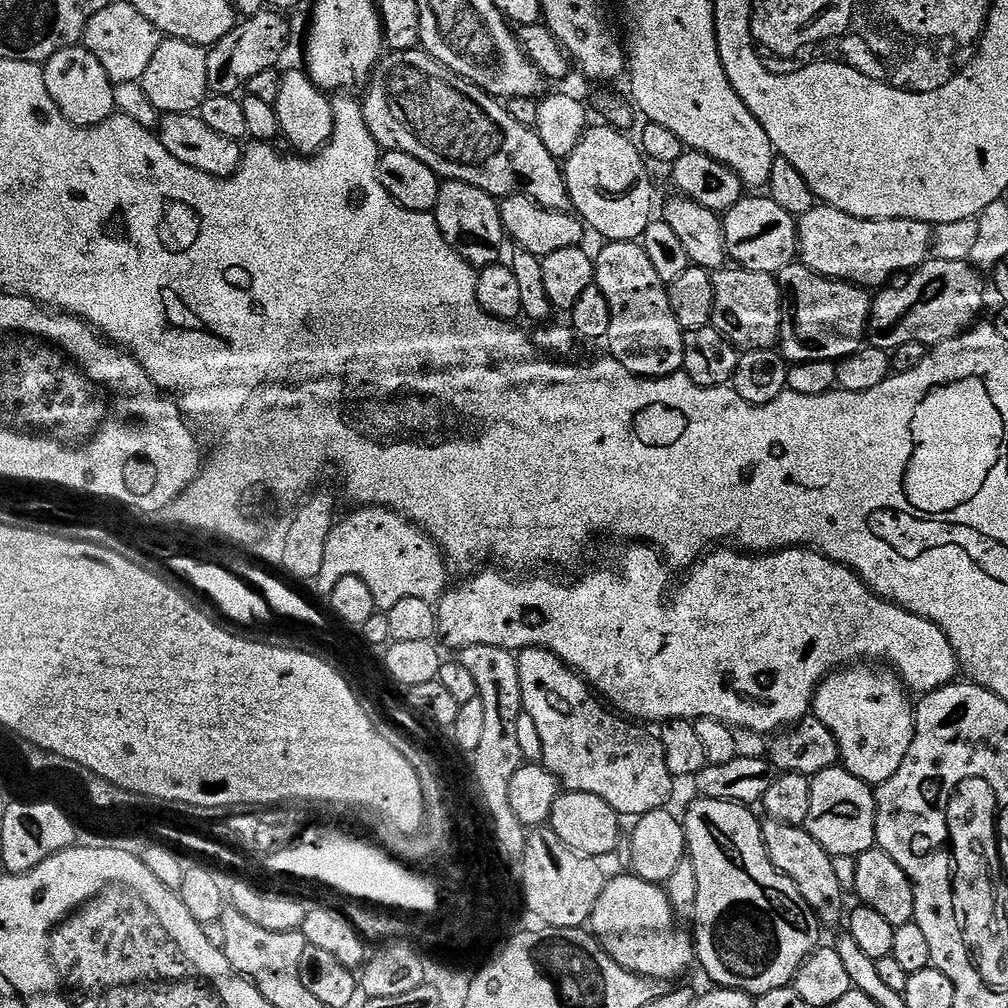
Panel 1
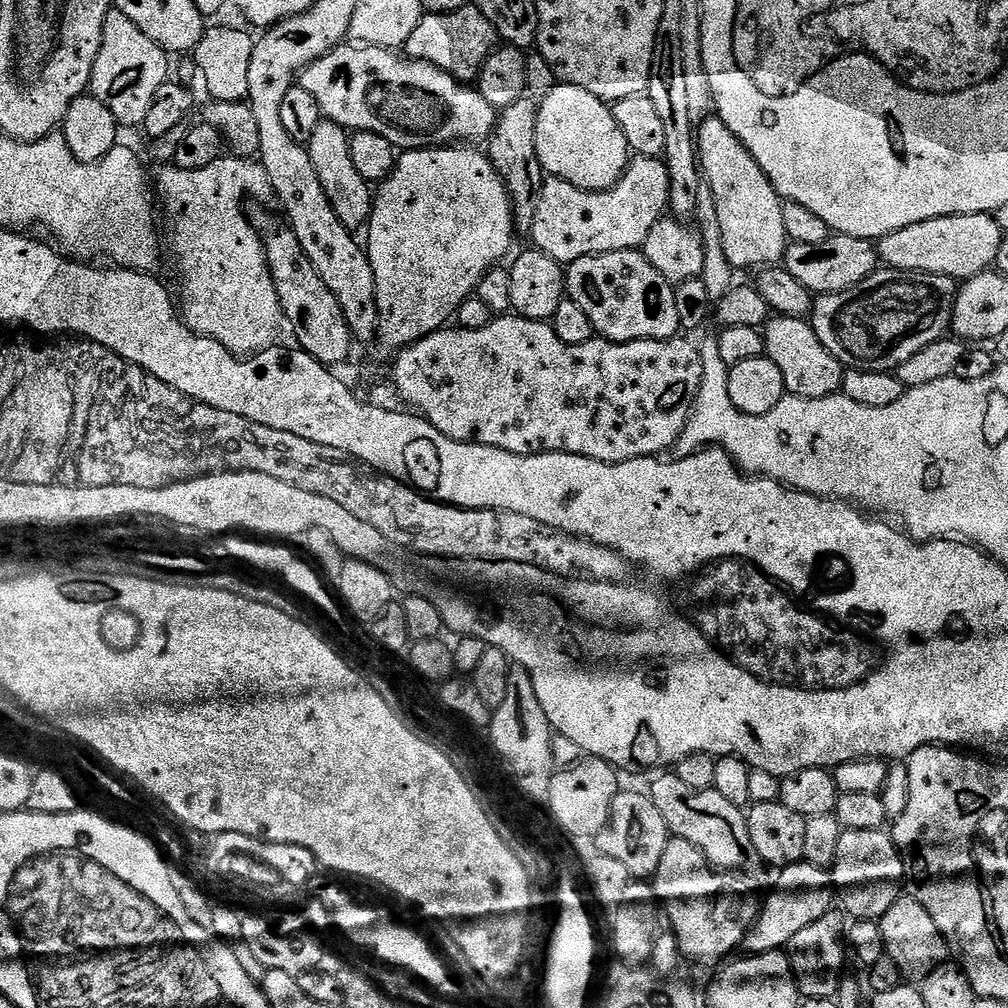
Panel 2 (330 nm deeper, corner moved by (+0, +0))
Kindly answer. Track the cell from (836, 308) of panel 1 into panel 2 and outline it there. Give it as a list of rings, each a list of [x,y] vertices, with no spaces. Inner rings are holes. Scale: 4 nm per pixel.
[[[893,268],[872,272],[858,286],[841,292],[826,292],[815,297],[810,313],[810,323],[818,334],[822,346],[845,369],[861,368],[867,372],[895,373],[902,362],[914,358],[918,350],[930,346],[930,342],[945,339],[952,324],[952,311],[958,291],[957,281],[949,276],[925,272],[896,272]]]

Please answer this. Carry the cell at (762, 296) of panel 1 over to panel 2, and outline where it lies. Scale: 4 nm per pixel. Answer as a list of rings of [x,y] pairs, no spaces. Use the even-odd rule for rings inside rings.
[[[776,314],[764,325],[762,331],[766,359],[778,366],[787,395],[798,398],[826,398],[840,392],[846,369],[838,362],[838,358],[834,358],[826,350],[826,346],[822,346],[818,334],[807,319],[799,320]]]

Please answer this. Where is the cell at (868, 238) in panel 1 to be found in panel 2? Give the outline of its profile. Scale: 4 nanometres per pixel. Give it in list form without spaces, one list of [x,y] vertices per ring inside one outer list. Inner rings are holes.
[[[987,212],[939,216],[886,234],[878,241],[878,260],[896,272],[925,272],[963,282],[993,267],[1004,236],[995,215]]]

